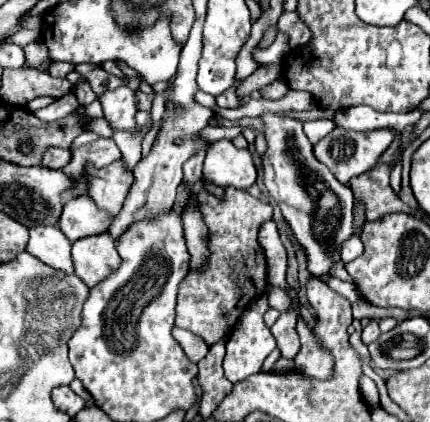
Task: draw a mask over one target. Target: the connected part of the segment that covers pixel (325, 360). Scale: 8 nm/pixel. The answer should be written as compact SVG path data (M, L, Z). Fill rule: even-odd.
M296 311L296 333L300 337L300 351L294 359L296 369L304 375L310 375L314 379L332 379L334 375L334 359L324 349L320 337L314 335L314 331L304 321L302 313Z

